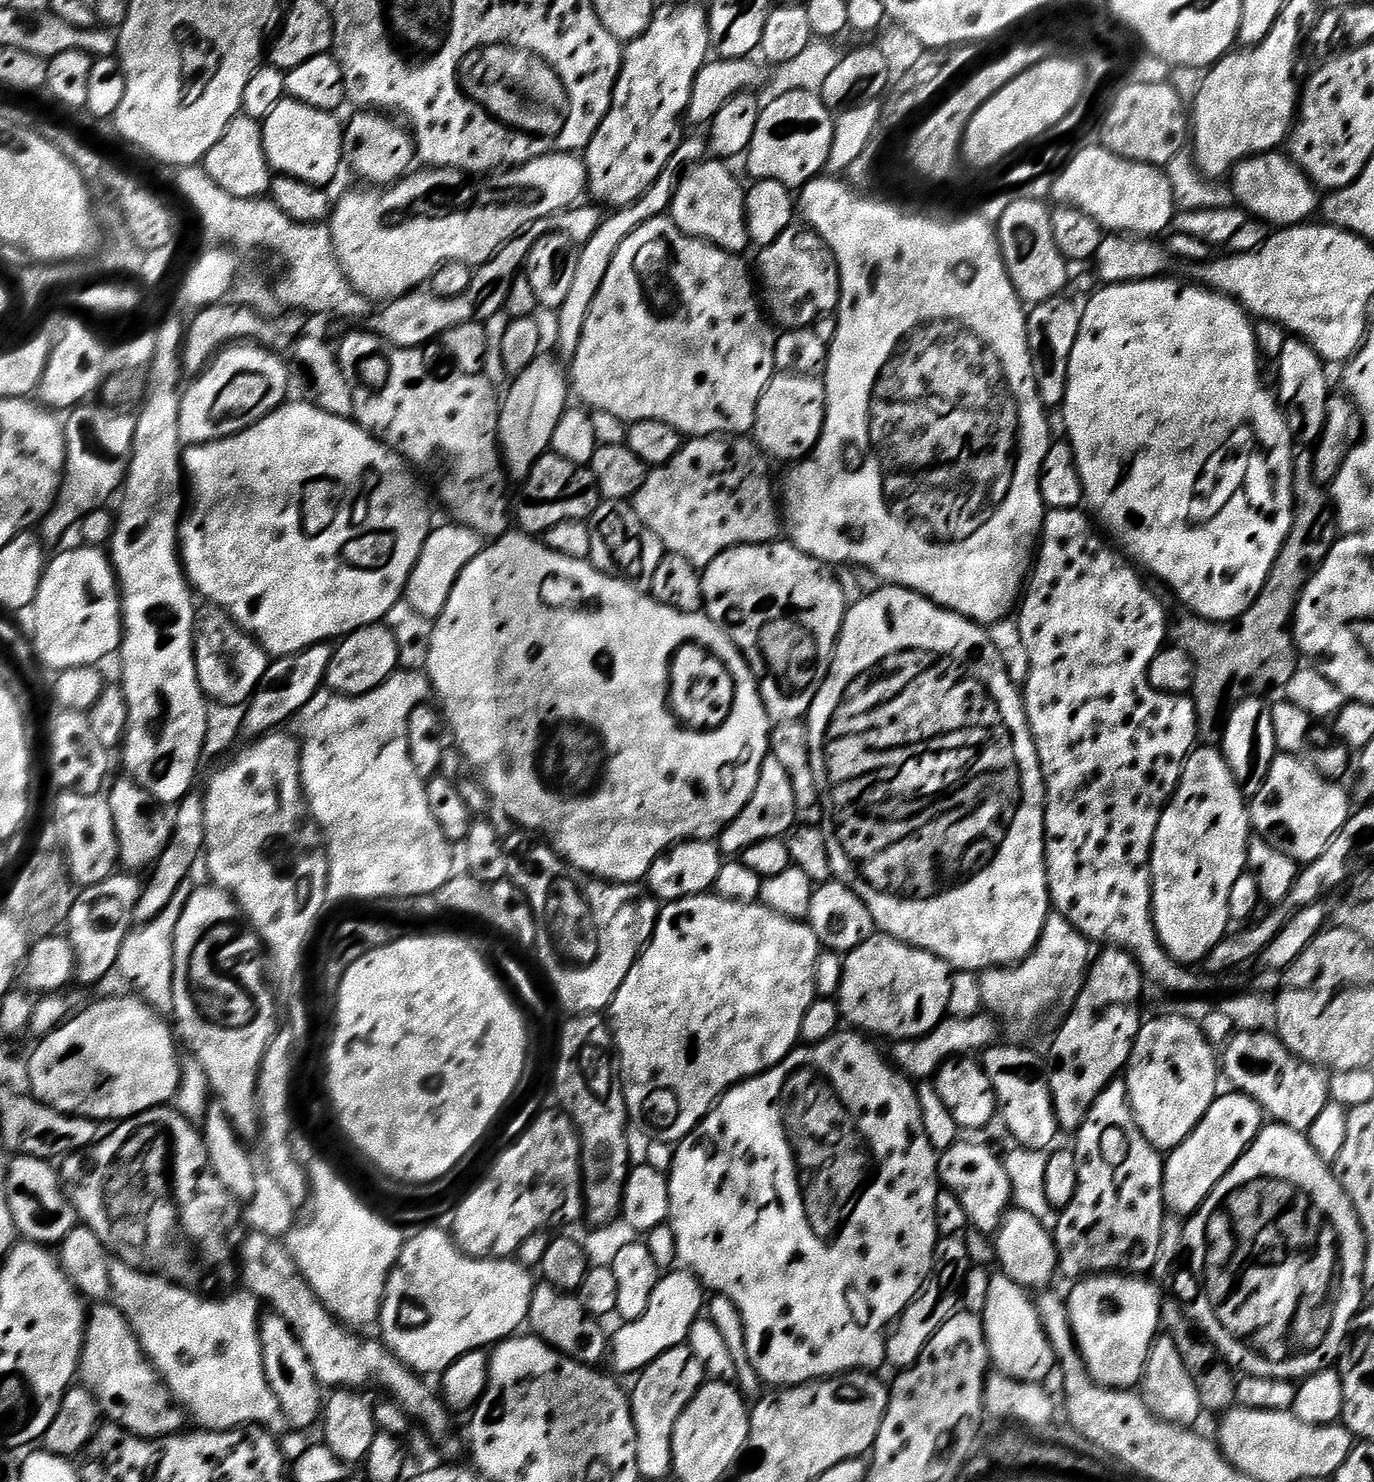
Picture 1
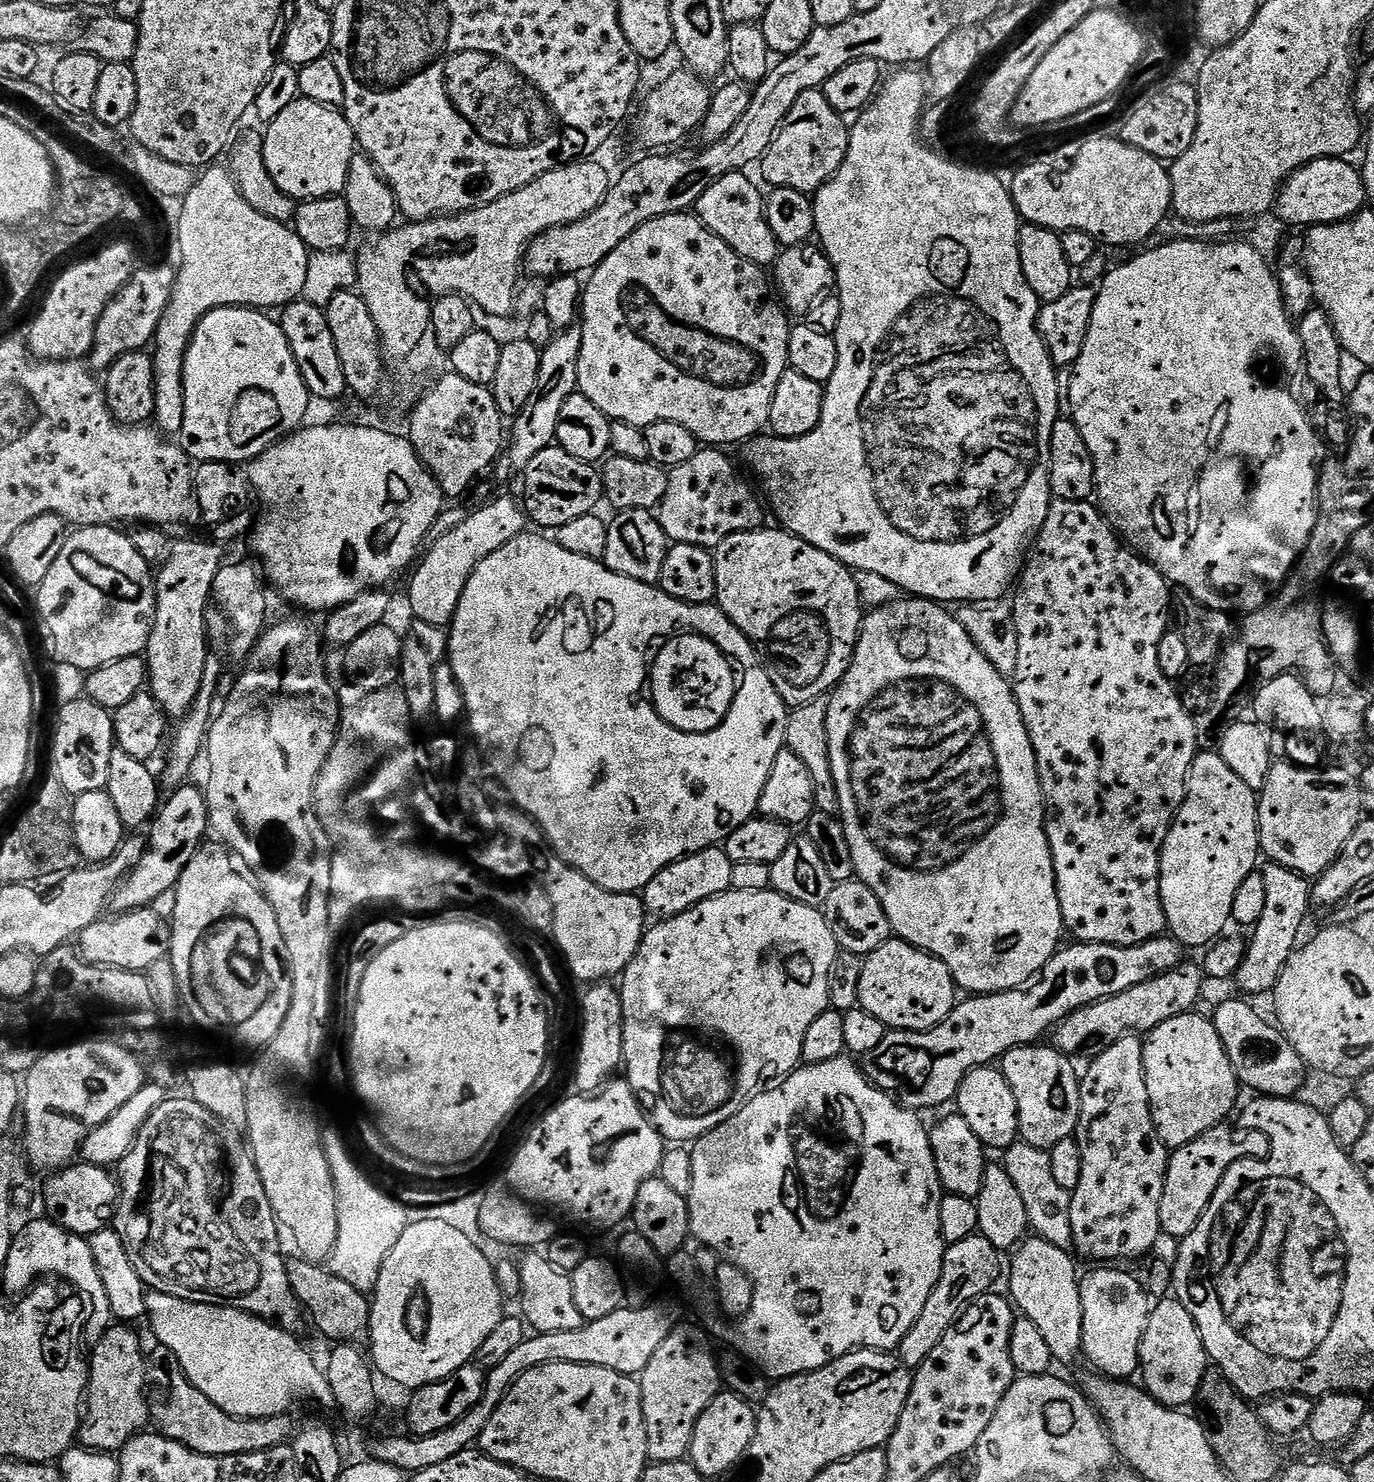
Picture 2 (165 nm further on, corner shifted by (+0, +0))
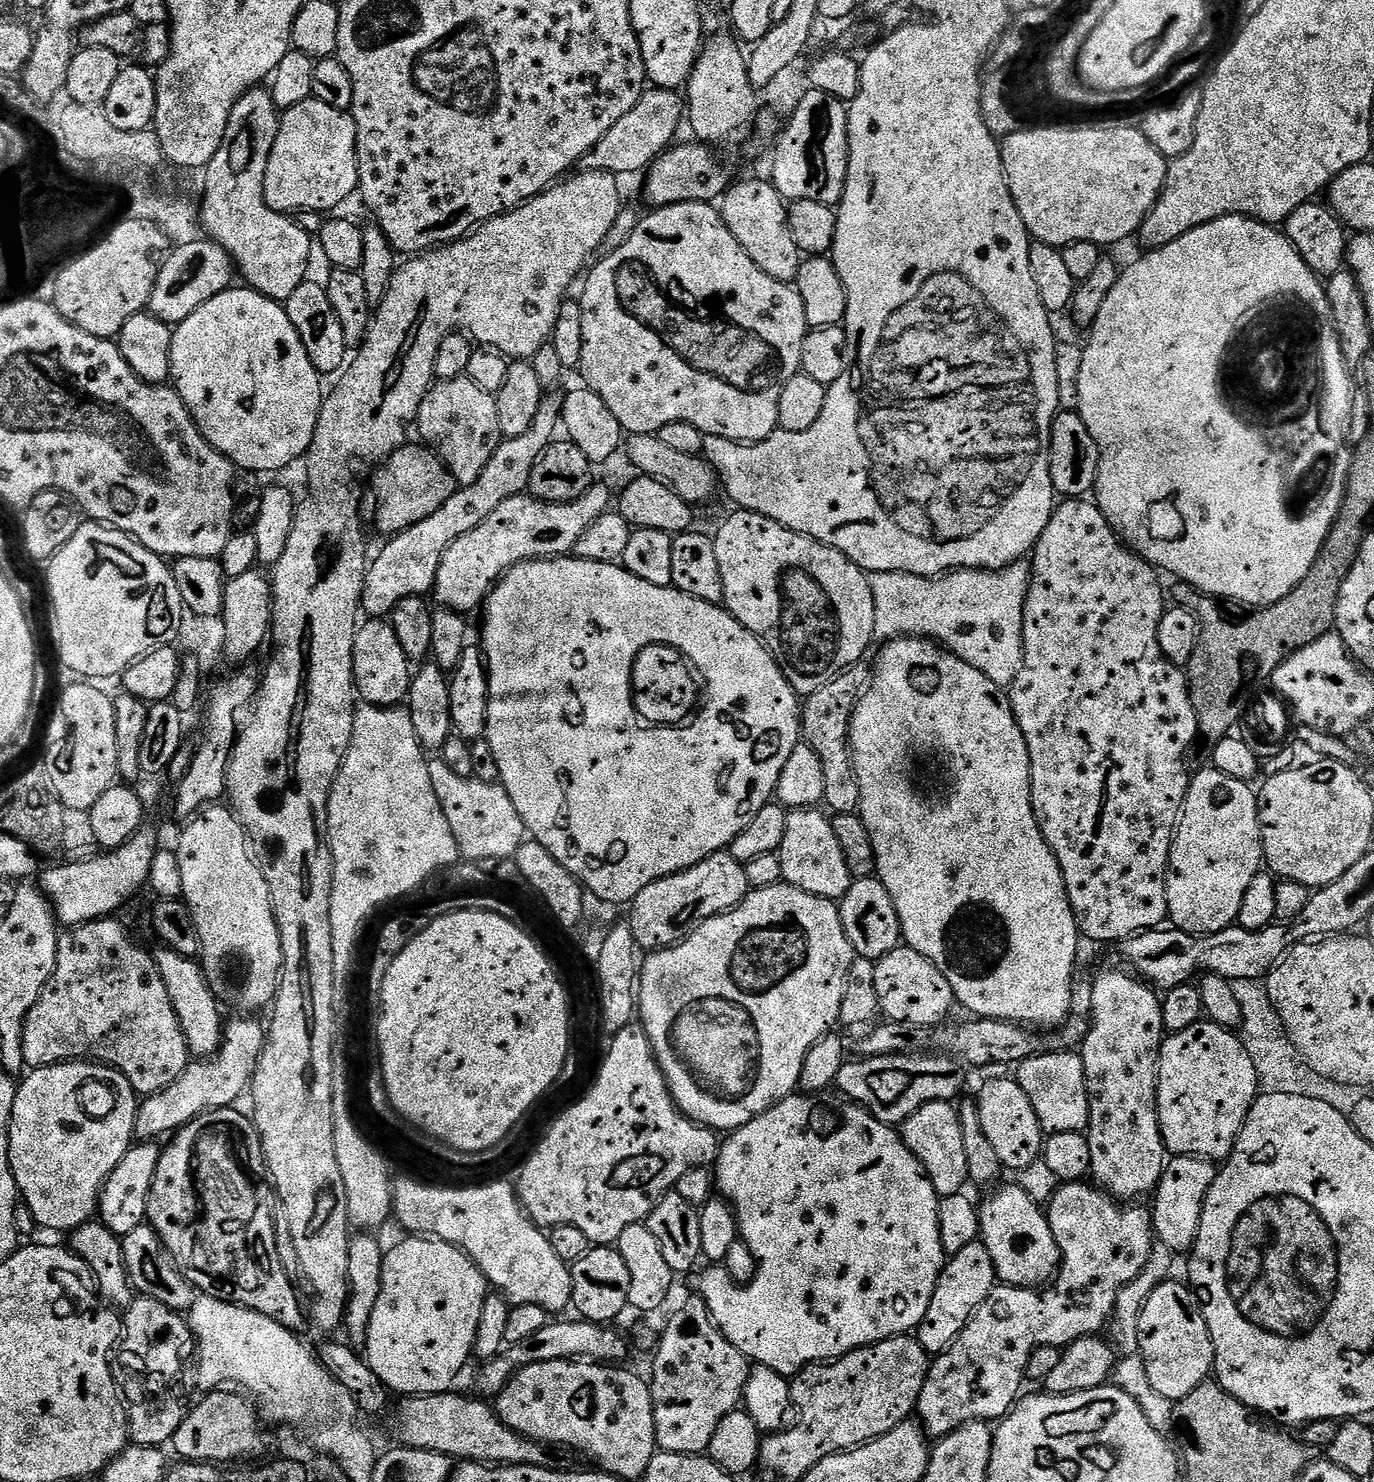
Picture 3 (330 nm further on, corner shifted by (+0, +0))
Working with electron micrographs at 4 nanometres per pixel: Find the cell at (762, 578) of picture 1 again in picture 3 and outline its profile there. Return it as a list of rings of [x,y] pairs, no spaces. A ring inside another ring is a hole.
[[[743,510],[733,511],[733,516],[721,526],[717,532],[714,532],[714,550],[718,553],[718,570],[722,570],[722,586],[724,587],[723,607],[728,609],[746,630],[750,630],[759,640],[763,640],[768,651],[776,657],[780,668],[784,671],[784,676],[790,682],[790,686],[797,694],[807,694],[817,692],[822,686],[826,686],[835,676],[841,676],[847,668],[853,664],[859,664],[865,659],[868,647],[874,644],[874,594],[870,590],[868,573],[859,568],[846,554],[842,554],[837,548],[826,546],[809,536],[798,534],[762,514],[745,512]]]

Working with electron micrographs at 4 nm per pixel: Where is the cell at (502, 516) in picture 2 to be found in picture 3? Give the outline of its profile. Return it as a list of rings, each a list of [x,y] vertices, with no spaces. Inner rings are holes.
[[[600,482],[593,483],[586,490],[582,498],[565,504],[551,504],[545,500],[537,500],[531,494],[515,496],[486,522],[482,522],[470,534],[462,534],[442,554],[442,562],[438,566],[436,581],[432,587],[431,595],[441,609],[452,612],[469,614],[481,607],[492,587],[498,583],[500,577],[513,568],[515,564],[521,564],[527,560],[551,560],[558,556],[569,555],[575,549],[578,538],[590,530],[602,513],[609,511],[610,503],[614,500],[614,492]]]

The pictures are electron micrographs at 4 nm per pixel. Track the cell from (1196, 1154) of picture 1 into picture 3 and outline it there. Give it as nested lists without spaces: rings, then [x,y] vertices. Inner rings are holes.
[[[1172,1156],[1165,1163],[1162,1178],[1156,1184],[1156,1201],[1150,1204],[1150,1211],[1155,1239],[1168,1247],[1172,1253],[1191,1253],[1196,1244],[1202,1222],[1204,1199],[1216,1180],[1217,1171],[1217,1165],[1213,1161],[1203,1160],[1197,1156]]]

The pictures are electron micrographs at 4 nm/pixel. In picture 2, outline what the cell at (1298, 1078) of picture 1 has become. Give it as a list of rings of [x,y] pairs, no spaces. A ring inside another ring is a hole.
[[[1223,1000],[1217,1006],[1214,1019],[1218,1038],[1228,1051],[1230,1062],[1245,1089],[1253,1088],[1253,1093],[1262,1096],[1283,1096],[1292,1098],[1304,1085],[1306,1065],[1304,1059],[1290,1046],[1290,1042],[1275,1023],[1263,1020],[1244,1000]]]

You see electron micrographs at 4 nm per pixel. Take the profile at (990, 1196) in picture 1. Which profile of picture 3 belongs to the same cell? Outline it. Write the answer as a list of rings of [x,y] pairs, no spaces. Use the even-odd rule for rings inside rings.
[[[949,1101],[930,1102],[910,1118],[906,1118],[902,1125],[902,1135],[906,1146],[918,1158],[924,1167],[924,1173],[930,1178],[936,1195],[958,1196],[965,1191],[964,1184],[969,1183],[966,1170],[966,1146],[962,1143],[962,1122],[959,1111]]]

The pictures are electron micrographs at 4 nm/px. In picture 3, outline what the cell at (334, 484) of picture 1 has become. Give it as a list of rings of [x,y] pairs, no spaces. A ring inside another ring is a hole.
[[[405,443],[387,461],[375,469],[372,476],[372,492],[376,495],[376,524],[387,534],[395,534],[430,518],[446,498],[458,490],[454,477],[444,463],[432,453],[431,448],[419,443]]]

